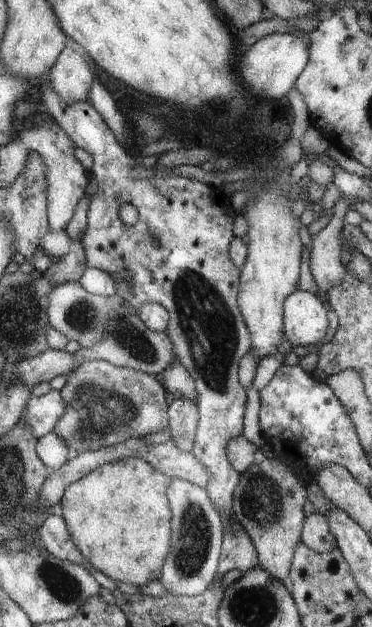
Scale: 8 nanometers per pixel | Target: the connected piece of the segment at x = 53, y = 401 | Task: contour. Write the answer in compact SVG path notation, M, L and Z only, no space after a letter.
M52 390L48 395L31 401L24 417L28 419L28 425L34 429L34 435L39 439L54 432L64 413L66 413L66 401L63 391Z

